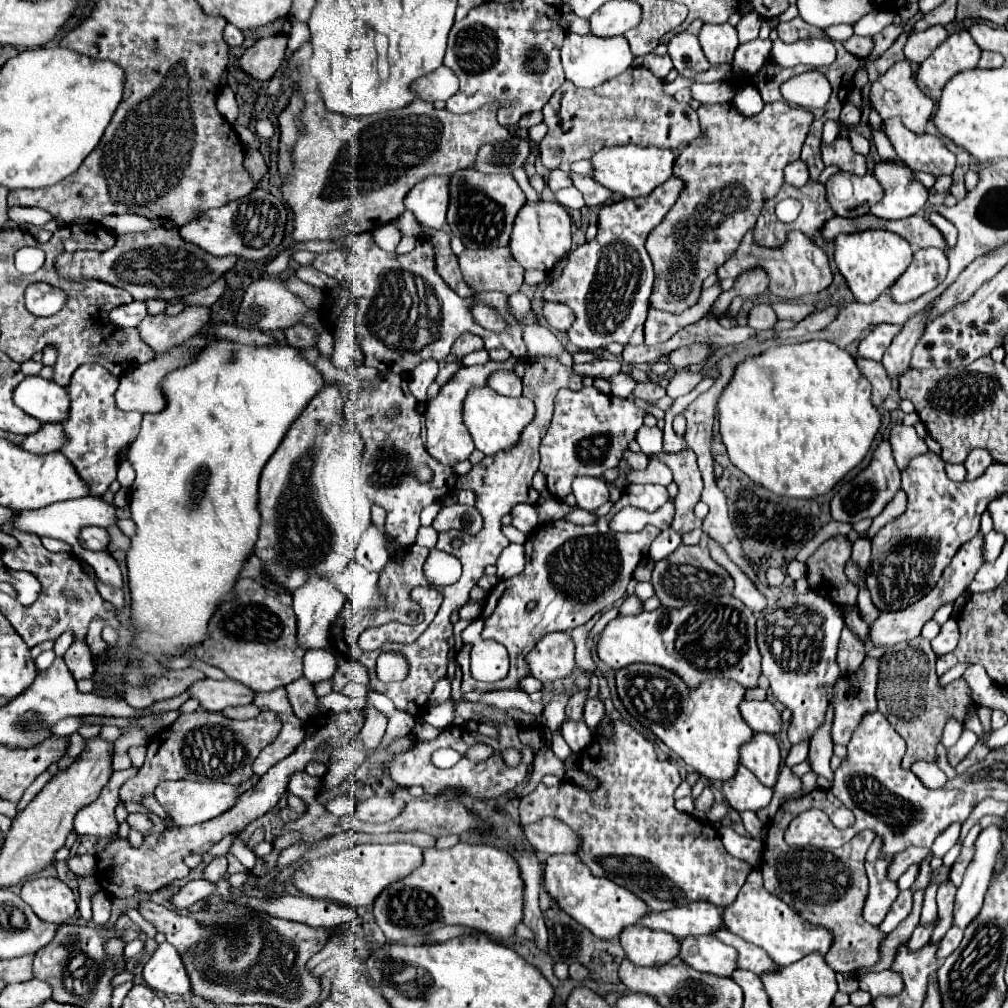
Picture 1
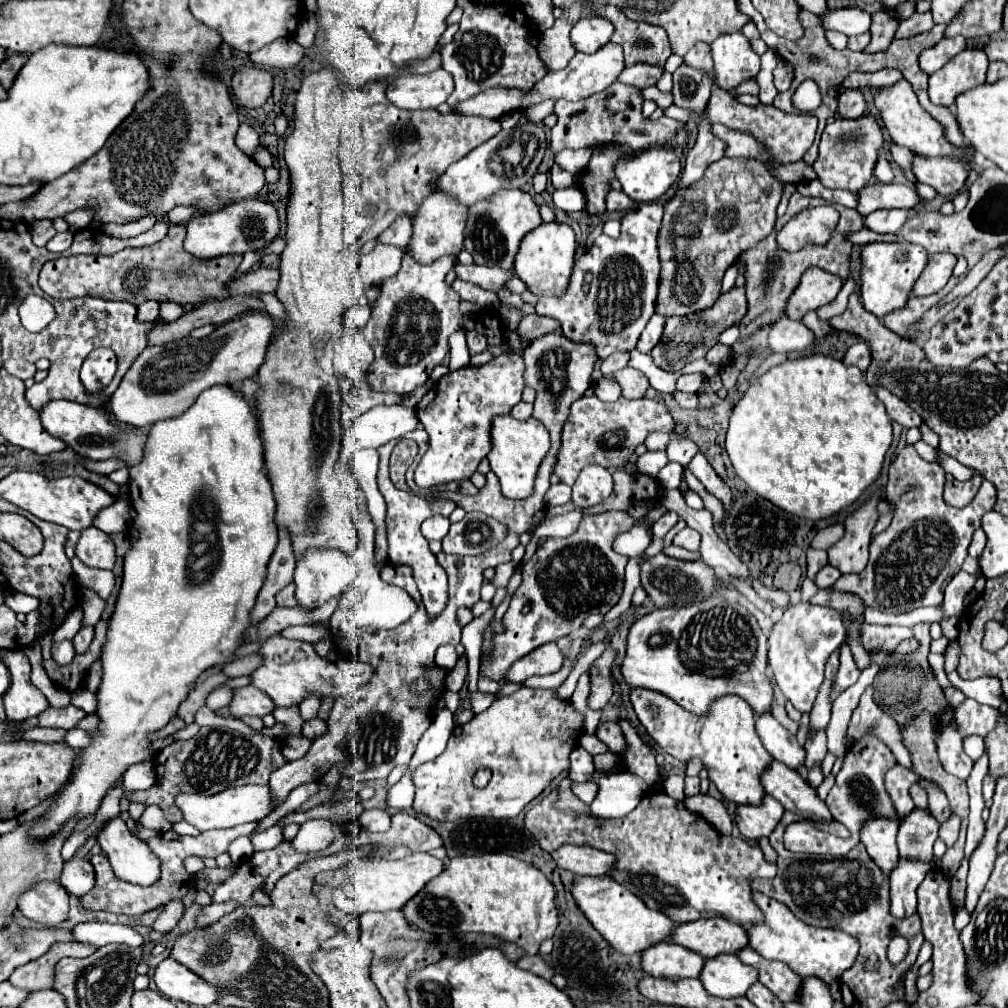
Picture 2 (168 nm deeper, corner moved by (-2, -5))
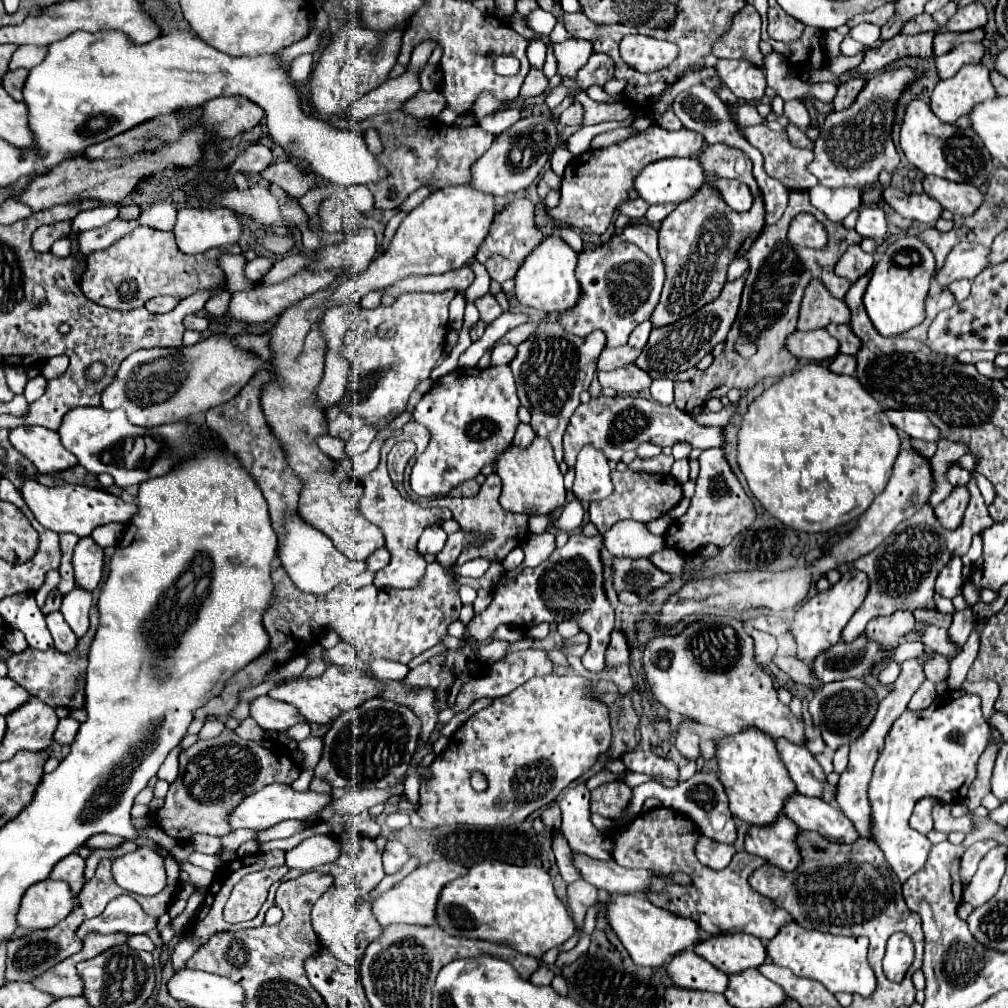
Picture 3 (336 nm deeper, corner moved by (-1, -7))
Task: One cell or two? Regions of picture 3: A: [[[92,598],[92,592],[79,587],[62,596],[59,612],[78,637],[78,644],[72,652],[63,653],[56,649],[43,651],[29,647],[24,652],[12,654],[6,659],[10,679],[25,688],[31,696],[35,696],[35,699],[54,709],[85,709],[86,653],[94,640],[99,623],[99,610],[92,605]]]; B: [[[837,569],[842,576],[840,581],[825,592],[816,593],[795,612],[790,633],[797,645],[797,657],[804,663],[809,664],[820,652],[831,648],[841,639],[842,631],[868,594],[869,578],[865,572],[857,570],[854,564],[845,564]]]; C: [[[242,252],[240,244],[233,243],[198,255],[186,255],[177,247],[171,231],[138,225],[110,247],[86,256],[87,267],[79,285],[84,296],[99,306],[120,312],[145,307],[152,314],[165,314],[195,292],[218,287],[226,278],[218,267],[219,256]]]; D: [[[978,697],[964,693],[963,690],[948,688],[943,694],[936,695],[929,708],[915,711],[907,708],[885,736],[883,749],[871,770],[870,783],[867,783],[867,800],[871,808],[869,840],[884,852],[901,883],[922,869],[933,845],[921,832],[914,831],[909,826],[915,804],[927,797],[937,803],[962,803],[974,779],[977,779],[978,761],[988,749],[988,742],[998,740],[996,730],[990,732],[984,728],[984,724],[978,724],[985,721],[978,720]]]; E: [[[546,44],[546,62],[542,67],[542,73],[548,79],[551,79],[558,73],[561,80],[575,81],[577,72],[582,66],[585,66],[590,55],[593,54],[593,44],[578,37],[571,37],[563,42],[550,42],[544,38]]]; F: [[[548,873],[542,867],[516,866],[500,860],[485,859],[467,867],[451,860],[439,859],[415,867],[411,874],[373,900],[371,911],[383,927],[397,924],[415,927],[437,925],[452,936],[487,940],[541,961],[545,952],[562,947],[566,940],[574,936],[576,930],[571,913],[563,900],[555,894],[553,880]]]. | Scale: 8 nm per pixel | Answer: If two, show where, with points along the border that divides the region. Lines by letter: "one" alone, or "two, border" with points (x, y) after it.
A: two, border (92, 605), (88, 612), (86, 631), (78, 639)
B: one
C: two, border (179, 300), (174, 295), (156, 295), (145, 306)
D: one
E: two, border (546, 44), (553, 51), (557, 72)
F: two, border (469, 867), (464, 875), (452, 879), (441, 890), (436, 907), (437, 924)

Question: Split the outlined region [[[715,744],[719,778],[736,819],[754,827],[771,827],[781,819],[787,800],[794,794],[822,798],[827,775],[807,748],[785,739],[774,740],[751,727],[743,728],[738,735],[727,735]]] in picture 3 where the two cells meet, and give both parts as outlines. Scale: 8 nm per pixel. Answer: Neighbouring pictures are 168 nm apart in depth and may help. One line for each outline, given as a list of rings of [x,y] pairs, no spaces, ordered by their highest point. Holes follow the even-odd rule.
[[[743,728],[738,735],[727,735],[715,743],[719,778],[728,795],[733,817],[754,825],[771,827],[784,812],[787,800],[797,793],[796,783],[790,779],[786,765],[778,755],[775,740],[756,728]]]
[[[785,739],[775,740],[775,744],[790,779],[796,783],[797,793],[811,798],[822,798],[827,775],[815,760],[815,756],[807,748],[791,744]]]

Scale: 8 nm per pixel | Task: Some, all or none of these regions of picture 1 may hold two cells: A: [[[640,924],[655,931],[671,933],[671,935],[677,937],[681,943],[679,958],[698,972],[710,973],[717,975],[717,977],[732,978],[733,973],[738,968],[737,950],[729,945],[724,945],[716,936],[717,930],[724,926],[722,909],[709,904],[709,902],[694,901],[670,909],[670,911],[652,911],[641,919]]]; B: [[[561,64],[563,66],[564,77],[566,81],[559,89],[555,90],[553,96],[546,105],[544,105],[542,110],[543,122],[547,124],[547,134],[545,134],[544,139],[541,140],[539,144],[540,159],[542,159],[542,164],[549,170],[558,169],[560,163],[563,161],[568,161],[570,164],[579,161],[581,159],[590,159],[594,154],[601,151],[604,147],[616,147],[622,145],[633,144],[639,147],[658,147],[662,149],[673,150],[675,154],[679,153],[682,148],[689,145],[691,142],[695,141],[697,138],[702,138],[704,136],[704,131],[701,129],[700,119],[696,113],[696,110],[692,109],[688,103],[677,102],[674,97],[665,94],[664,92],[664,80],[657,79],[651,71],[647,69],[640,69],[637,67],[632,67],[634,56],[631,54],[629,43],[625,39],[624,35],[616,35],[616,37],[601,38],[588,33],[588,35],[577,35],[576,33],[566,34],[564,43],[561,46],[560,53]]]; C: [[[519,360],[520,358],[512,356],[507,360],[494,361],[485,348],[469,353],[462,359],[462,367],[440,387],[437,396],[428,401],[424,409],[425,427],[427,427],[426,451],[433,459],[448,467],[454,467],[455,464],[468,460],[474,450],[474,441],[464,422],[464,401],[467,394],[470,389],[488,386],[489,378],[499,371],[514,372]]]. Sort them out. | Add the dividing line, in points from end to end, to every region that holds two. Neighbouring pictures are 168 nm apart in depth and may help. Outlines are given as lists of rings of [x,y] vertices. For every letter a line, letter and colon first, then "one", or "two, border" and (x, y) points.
A: two, border (715, 934), (690, 935), (680, 940)
B: two, border (631, 67), (596, 86), (580, 87), (569, 80), (566, 81)
C: two, border (490, 358), (482, 364), (462, 366)

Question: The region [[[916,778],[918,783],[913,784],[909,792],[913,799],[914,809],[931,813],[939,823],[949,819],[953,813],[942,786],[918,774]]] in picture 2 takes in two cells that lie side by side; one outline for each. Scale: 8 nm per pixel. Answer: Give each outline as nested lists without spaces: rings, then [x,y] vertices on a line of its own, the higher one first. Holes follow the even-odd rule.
[[[916,774],[918,785],[922,786],[928,796],[930,813],[939,823],[944,822],[953,815],[949,807],[948,798],[940,784],[934,780],[927,780],[925,777]]]
[[[918,783],[913,784],[910,787],[909,795],[913,799],[914,809],[924,810],[930,813],[928,796],[922,786],[919,786]]]

